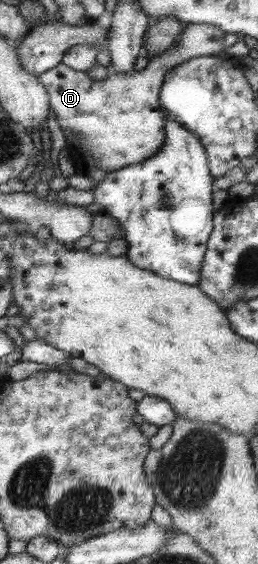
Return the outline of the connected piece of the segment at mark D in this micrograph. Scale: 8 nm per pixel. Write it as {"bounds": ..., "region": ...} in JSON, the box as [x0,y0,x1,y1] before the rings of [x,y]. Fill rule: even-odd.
{"bounds":[40,24,226,171],"region":[[[189,24],[182,32],[180,41],[156,58],[149,59],[149,63],[143,70],[133,70],[126,74],[112,73],[106,80],[93,79],[86,71],[77,71],[65,64],[40,74],[40,80],[44,86],[47,86],[49,92],[50,110],[59,120],[66,141],[74,144],[76,148],[82,147],[85,150],[84,155],[90,155],[96,161],[96,168],[100,170],[114,171],[125,166],[140,164],[158,154],[166,140],[165,118],[160,101],[165,74],[188,59],[205,58],[224,51],[226,48],[224,35],[222,29],[211,24]]]}

